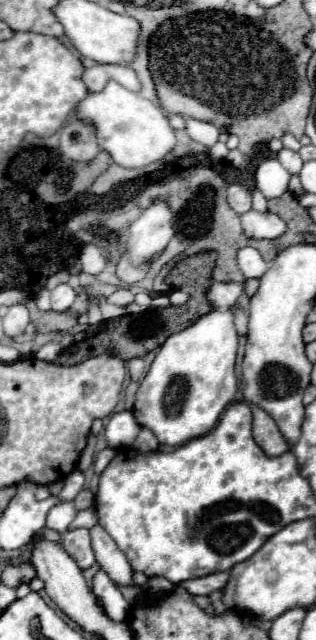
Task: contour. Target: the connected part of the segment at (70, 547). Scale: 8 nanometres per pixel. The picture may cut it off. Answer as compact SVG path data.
M78 528L78 530L66 530L62 534L62 542L64 550L76 560L76 564L86 570L90 568L96 558L94 558L94 552L92 552L92 546L90 546L90 532L86 528Z

